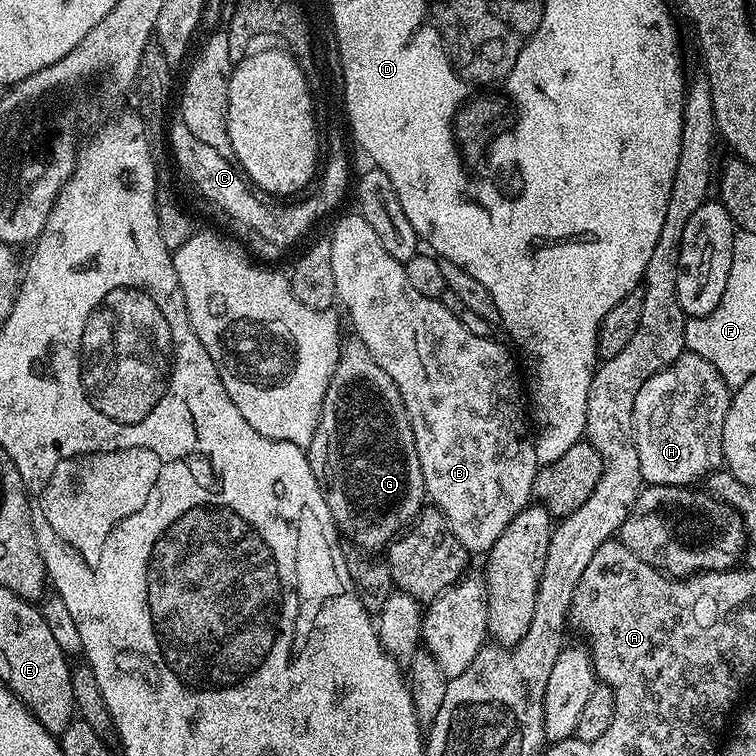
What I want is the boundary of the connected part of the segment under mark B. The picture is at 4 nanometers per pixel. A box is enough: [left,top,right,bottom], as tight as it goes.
[330,214,538,554]

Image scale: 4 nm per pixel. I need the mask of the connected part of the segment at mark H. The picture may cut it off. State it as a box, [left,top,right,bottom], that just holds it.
[634,350,732,486]

